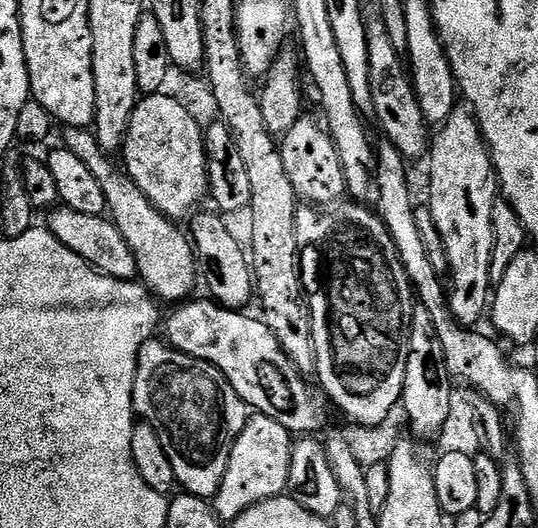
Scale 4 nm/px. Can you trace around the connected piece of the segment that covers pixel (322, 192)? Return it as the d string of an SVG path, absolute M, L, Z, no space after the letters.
M302 116L280 139L283 168L287 168L287 177L291 179L291 188L295 188L302 203L325 208L328 202L340 203L346 197L343 180L343 164L339 164L339 152L333 143L333 137L320 121Z

